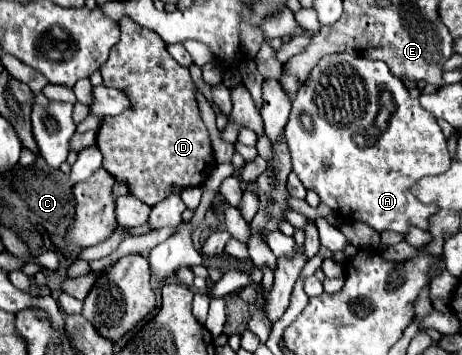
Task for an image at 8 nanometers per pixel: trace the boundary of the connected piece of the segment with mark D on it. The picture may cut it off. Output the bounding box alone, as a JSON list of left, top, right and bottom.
[96,17,216,207]

